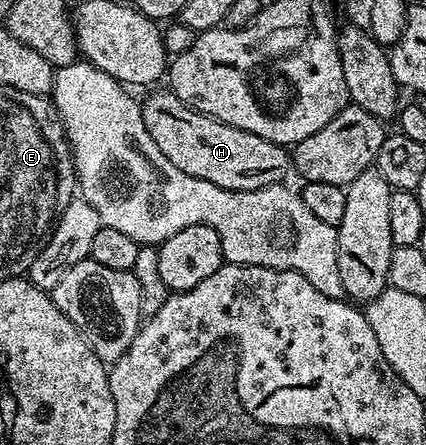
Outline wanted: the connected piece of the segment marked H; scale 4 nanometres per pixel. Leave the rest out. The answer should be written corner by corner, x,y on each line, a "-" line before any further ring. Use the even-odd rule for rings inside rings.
168,88
156,90
154,89
152,92
149,92
154,92
154,94
147,95
141,102
143,124
147,128
147,132
151,132
151,140
155,140
155,144
159,144
159,152
163,152
163,156
167,156
167,160
171,160
171,164
175,164
175,168
187,172
187,176
199,176
199,180
211,180
211,184
219,184
219,188
227,188
228,190
258,190
264,186
275,186
284,183
286,181
285,177
291,174
291,154
286,147
276,146
271,140
263,140
263,136
255,136
251,132
243,132
231,124
223,124
211,116
201,114
198,110
193,110
187,104
183,104
183,100
179,100
179,96
175,96
172,90

